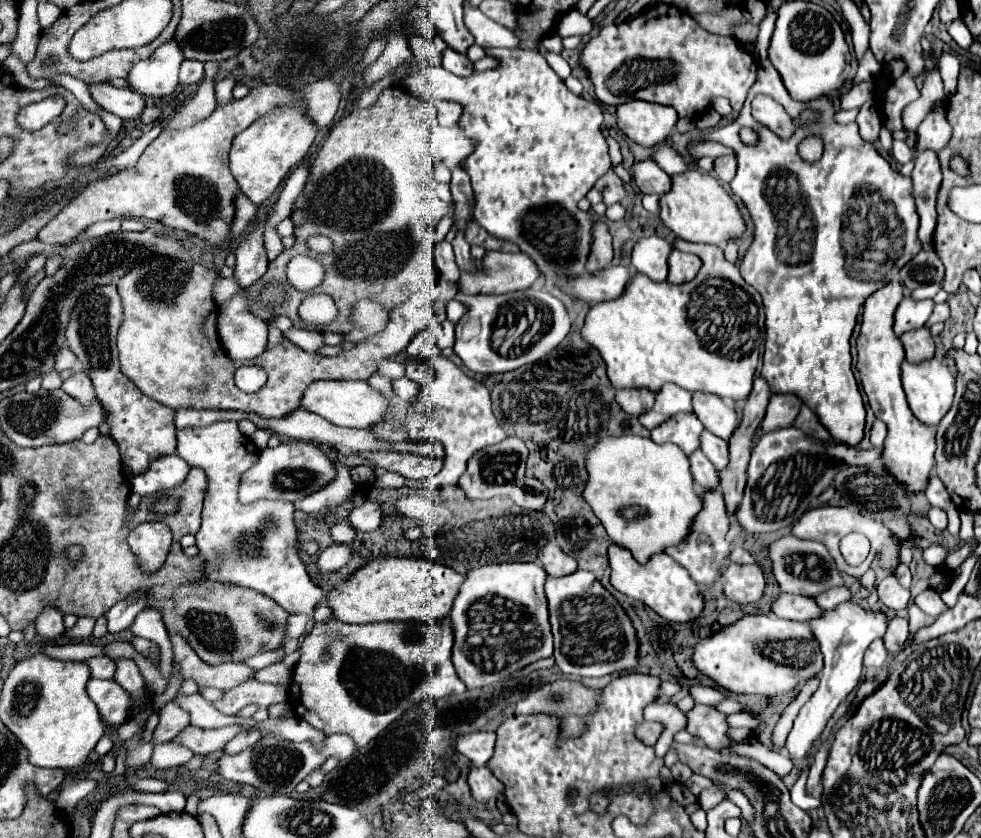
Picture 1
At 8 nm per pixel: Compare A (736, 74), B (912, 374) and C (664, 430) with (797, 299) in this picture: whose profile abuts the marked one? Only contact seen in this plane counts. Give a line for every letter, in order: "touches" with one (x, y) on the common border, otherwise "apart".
A: touches (753, 81)
B: apart
C: apart

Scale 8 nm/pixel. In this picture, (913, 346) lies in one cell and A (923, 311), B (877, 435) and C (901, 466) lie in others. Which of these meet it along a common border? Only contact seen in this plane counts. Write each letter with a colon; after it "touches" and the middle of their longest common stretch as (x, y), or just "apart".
A: touches (912, 329)
B: apart
C: touches (902, 347)

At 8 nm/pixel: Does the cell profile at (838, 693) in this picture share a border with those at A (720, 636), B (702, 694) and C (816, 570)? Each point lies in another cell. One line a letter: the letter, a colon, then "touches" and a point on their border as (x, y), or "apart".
A: touches (817, 646)
B: apart
C: apart

